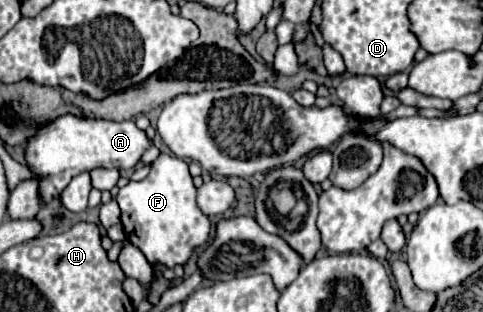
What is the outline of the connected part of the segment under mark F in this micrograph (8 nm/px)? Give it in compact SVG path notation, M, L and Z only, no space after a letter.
M161 154L153 164L147 178L135 182L129 180L127 186L119 188L117 204L121 208L121 224L127 240L137 246L153 268L153 282L161 278L157 264L167 268L185 266L195 248L201 248L211 242L213 224L209 216L199 212L197 206L197 188L193 176L189 174L187 162L177 156Z

